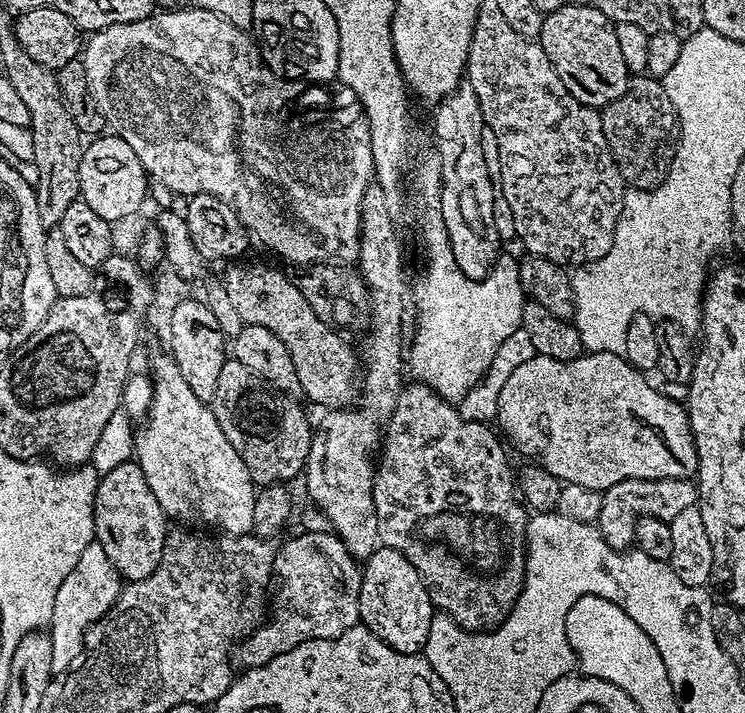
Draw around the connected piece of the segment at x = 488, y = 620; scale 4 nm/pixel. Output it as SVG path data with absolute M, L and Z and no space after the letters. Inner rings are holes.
M415 382L405 383L387 413L386 423L382 428L382 451L379 453L378 463L372 473L370 512L371 515L376 515L376 536L380 539L379 543L385 548L393 548L404 555L421 576L421 581L432 600L433 609L449 616L458 627L464 628L468 632L483 632L495 628L508 615L509 609L512 608L524 585L526 509L518 499L518 488L514 483L514 468L512 472L511 466L508 465L508 456L504 453L505 445L502 443L501 437L495 431L492 433L490 428L487 423L467 421L462 418L456 406L444 400L426 385Z

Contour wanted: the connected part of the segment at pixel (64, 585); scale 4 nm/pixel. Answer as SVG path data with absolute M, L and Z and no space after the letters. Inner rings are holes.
M90 543L72 569L62 578L54 594L52 610L50 613L50 639L52 642L52 663L56 666L68 666L76 659L80 650L84 629L95 624L107 613L115 600L120 599L122 577L115 566L106 558L106 550L98 543ZM64 664L64 665L60 665Z

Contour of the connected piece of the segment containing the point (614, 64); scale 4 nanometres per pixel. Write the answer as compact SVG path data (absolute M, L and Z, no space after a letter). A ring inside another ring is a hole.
M566 2L543 17L538 42L546 58L550 58L550 66L562 78L562 86L570 90L578 103L602 110L628 89L630 73L622 59L618 34L613 21L602 10L591 8L586 2Z

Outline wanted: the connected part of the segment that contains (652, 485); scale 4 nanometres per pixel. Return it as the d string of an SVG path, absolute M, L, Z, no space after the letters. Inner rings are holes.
M658 478L657 480L623 480L614 486L610 486L602 494L602 508L598 514L595 525L600 529L602 538L611 548L628 550L633 547L632 539L634 538L634 526L640 516L653 516L659 520L669 522L682 510L693 507L697 503L697 485L691 479L683 480L682 478Z

